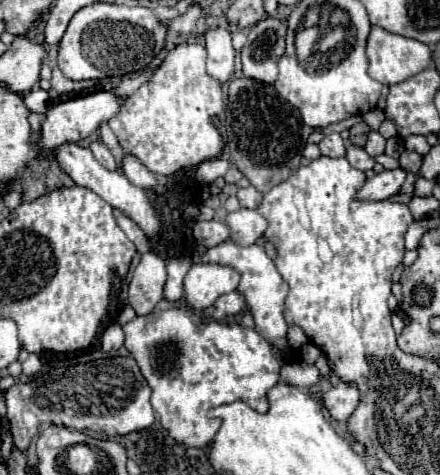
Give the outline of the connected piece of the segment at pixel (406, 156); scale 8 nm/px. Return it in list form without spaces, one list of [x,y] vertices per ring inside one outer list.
[[[405,150],[400,158],[400,166],[407,172],[416,173],[421,168],[423,157],[415,152]]]

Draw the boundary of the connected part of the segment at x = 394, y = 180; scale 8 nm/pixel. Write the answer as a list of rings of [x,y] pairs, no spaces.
[[[402,168],[384,170],[384,172],[376,174],[374,178],[366,180],[364,188],[358,192],[358,198],[360,200],[386,200],[386,198],[398,194],[404,178],[406,178],[406,172]]]

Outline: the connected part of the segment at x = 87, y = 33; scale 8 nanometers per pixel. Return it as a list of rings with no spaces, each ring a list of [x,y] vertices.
[[[96,2],[84,6],[70,20],[58,48],[58,68],[70,80],[92,80],[108,76],[126,76],[148,68],[166,48],[166,24],[148,8],[130,8]]]

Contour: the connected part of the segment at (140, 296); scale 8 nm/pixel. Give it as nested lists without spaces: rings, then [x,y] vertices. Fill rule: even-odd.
[[[142,254],[140,264],[136,266],[130,290],[128,304],[136,310],[136,314],[150,314],[154,306],[164,298],[166,284],[166,264],[156,254]]]

